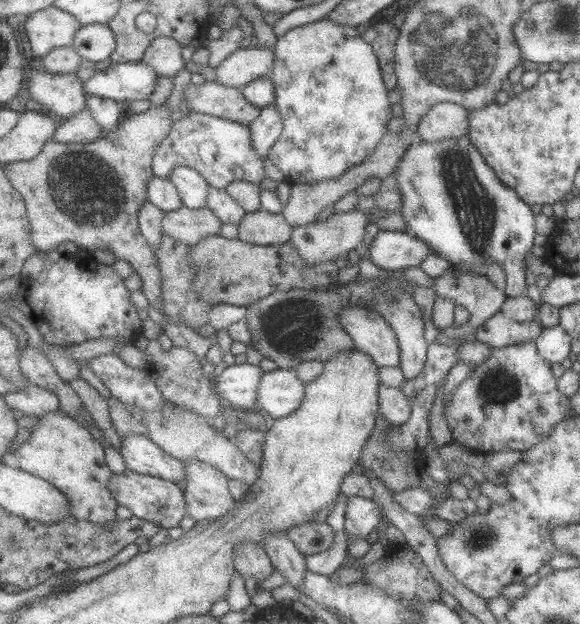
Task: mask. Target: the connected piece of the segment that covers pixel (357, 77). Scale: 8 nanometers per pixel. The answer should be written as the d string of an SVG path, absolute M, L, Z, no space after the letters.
M321 19L291 29L285 36L278 38L275 48L276 69L272 77L278 90L276 105L283 114L286 126L269 158L296 184L342 177L347 170L361 165L374 153L381 145L381 140L389 134L386 123L394 118L390 90L385 84L374 47L359 34L355 26Z

